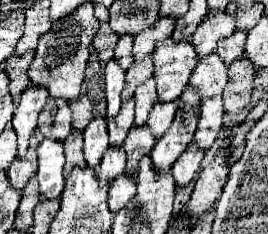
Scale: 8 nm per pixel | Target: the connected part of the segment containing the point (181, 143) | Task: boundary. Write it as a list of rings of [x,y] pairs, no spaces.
[[[185,90],[179,98],[179,110],[171,128],[157,140],[151,162],[157,174],[169,172],[175,160],[187,150],[193,140],[193,132],[197,128],[197,114],[199,114],[199,98],[193,90]]]

